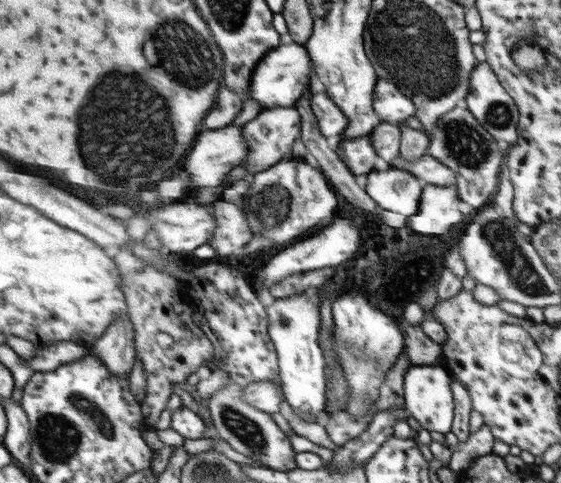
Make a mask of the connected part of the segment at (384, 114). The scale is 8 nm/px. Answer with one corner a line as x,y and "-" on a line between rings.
383,78
376,82
372,108
381,121
393,125
399,125
416,112
412,101
401,95
399,87

